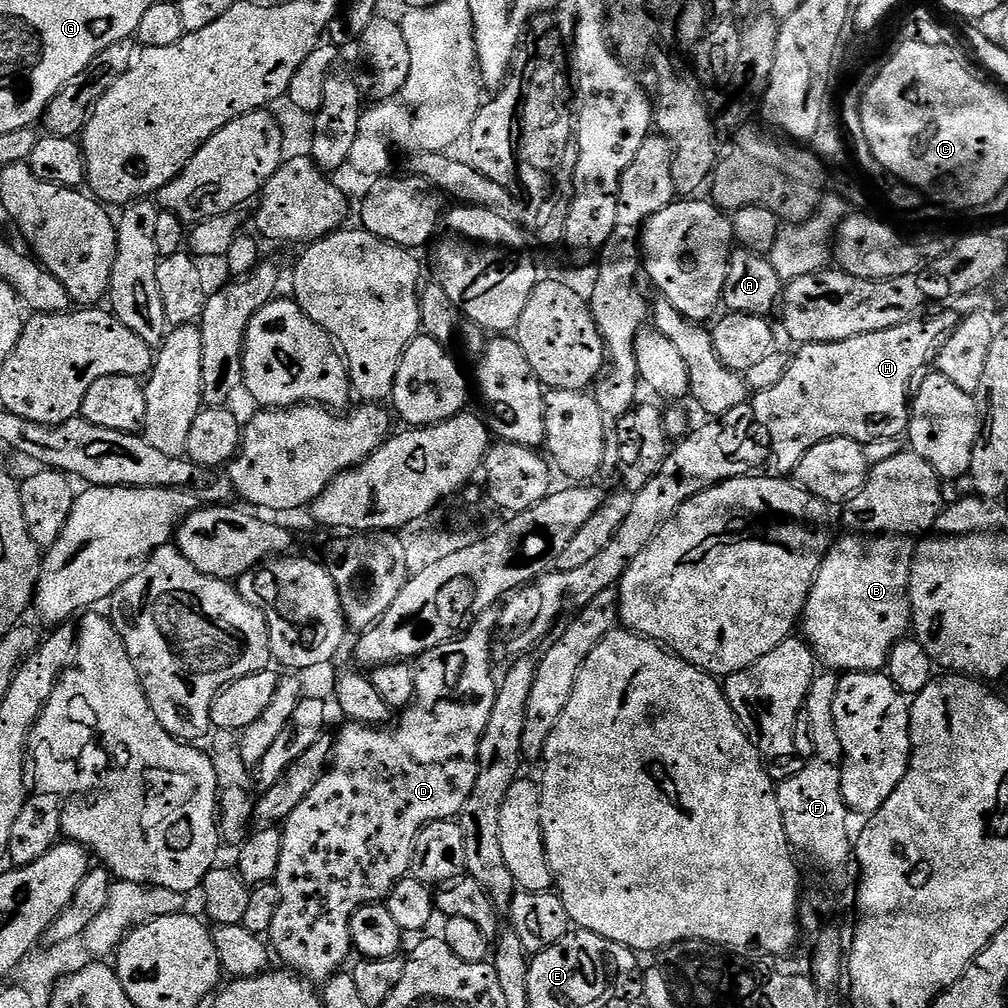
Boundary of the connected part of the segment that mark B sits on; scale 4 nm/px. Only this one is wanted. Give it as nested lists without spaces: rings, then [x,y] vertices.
[[[901,450],[898,454],[894,454],[894,458],[886,458],[886,462],[878,462],[871,465],[868,473],[868,481],[855,492],[851,500],[843,505],[845,536],[837,544],[835,541],[829,547],[827,554],[824,555],[824,561],[820,563],[820,569],[814,578],[812,589],[804,603],[804,614],[802,617],[802,628],[804,624],[803,639],[807,640],[808,645],[812,647],[812,652],[816,656],[817,661],[825,669],[837,674],[881,671],[887,665],[890,650],[899,640],[903,640],[909,635],[912,627],[912,603],[908,597],[908,583],[910,582],[910,574],[912,573],[912,557],[916,554],[918,541],[935,525],[936,518],[942,511],[940,487],[942,487],[942,481],[937,476],[936,471],[930,466],[930,462],[926,462],[926,458],[922,458],[917,452],[911,450]]]

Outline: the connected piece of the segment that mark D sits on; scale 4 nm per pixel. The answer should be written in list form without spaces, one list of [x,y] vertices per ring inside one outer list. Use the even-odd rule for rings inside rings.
[[[495,611],[483,612],[467,632],[418,657],[414,664],[416,697],[399,713],[400,721],[396,725],[395,723],[391,726],[345,723],[340,737],[338,735],[335,737],[334,751],[326,771],[318,778],[314,788],[306,794],[306,798],[298,802],[294,814],[290,814],[288,819],[283,821],[280,833],[282,854],[278,857],[278,870],[274,881],[278,886],[280,905],[278,914],[274,914],[274,922],[270,922],[266,936],[270,941],[271,951],[275,955],[276,952],[280,955],[280,960],[284,963],[281,965],[285,969],[299,974],[309,982],[323,982],[341,971],[347,965],[344,963],[347,962],[348,955],[353,955],[354,952],[350,938],[352,915],[362,906],[387,901],[393,886],[411,873],[412,851],[416,845],[416,835],[430,822],[459,817],[462,806],[466,806],[466,798],[470,798],[470,790],[474,790],[474,782],[478,778],[478,746],[482,742],[486,722],[490,722],[490,710],[494,710],[494,698],[498,687],[498,676],[492,673],[492,635],[496,632],[496,615]]]

